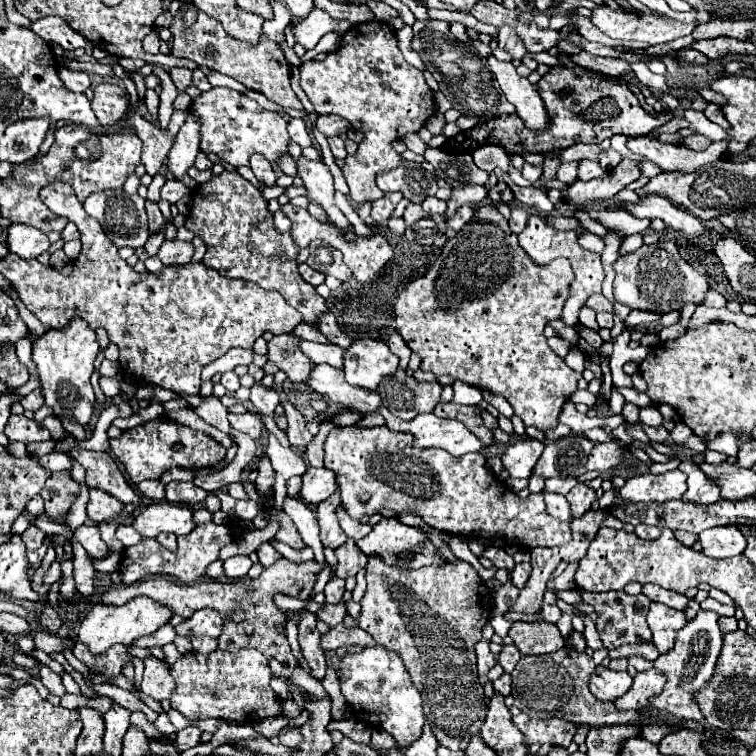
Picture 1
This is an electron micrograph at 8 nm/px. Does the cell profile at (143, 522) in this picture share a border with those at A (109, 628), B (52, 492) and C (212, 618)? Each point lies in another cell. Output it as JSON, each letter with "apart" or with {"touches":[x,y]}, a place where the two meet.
{"A":"apart","B":"apart","C":"apart"}

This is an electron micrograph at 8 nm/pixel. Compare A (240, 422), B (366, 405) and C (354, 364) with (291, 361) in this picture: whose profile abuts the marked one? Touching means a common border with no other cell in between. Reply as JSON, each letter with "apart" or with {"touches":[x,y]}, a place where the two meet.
{"A":"apart","B":{"touches":[309,373]},"C":"apart"}

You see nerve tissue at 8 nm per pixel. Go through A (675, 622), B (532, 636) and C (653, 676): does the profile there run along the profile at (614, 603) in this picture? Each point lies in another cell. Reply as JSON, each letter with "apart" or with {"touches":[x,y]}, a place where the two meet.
{"A":{"touches":[647,623]},"B":"apart","C":"apart"}

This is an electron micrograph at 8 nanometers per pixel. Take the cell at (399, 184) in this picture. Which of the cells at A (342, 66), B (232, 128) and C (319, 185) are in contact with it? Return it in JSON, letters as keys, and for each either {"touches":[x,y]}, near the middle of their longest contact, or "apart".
{"A":{"touches":[385,171]},"B":"apart","C":"apart"}

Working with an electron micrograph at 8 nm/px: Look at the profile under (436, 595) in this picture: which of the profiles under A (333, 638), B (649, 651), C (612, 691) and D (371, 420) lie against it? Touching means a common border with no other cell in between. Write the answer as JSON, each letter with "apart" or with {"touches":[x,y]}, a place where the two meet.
{"A":{"touches":[368,633]},"B":"apart","C":"apart","D":"apart"}

